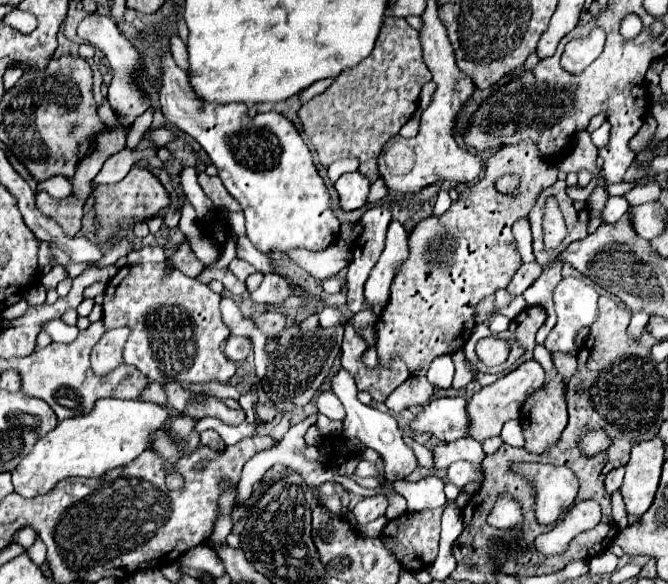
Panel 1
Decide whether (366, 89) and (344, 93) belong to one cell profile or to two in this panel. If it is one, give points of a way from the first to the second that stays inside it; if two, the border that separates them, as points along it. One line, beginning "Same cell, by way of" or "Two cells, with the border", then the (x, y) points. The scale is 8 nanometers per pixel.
Same cell, by way of (355, 93)

